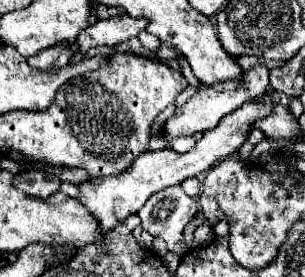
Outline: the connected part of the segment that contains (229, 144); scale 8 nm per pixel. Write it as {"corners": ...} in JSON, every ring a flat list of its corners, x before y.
{"corners":[[270,89,262,95,262,99,254,99,250,103,244,103,240,109,236,109,234,113,226,115,224,121,220,121,220,125,216,125,214,129,208,129,202,133,202,139,196,141,196,147,190,153,176,153,172,149,164,149,164,151,148,151,136,157,134,165,130,169,126,169,122,175,118,177,100,177,100,179,88,179,86,183,82,183,80,189,80,203,84,207,88,207,88,211,100,221,100,227,104,233,108,233,116,223,120,223,122,219,126,219,128,215,134,215,140,211,140,207,148,201,150,195,172,187,172,185,180,185,184,179,188,177,196,177,198,173,208,171,214,163,218,163,218,159,224,159,232,153,236,153,242,143,248,139,248,133,252,131,252,125,256,119,264,119,264,115,268,115,274,109,272,97,270,97]]}

